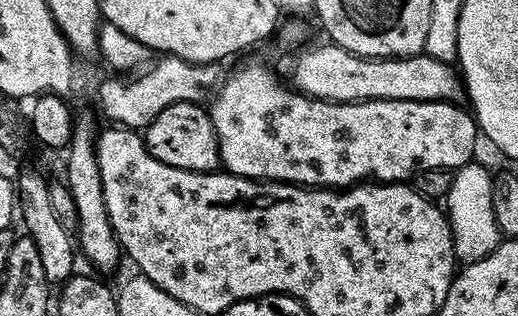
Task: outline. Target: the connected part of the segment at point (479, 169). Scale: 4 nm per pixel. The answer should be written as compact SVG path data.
M469 163L455 170L446 198L446 216L452 224L452 242L457 262L467 263L482 259L496 250L502 240L500 228L494 219L492 178L490 170L477 163Z

